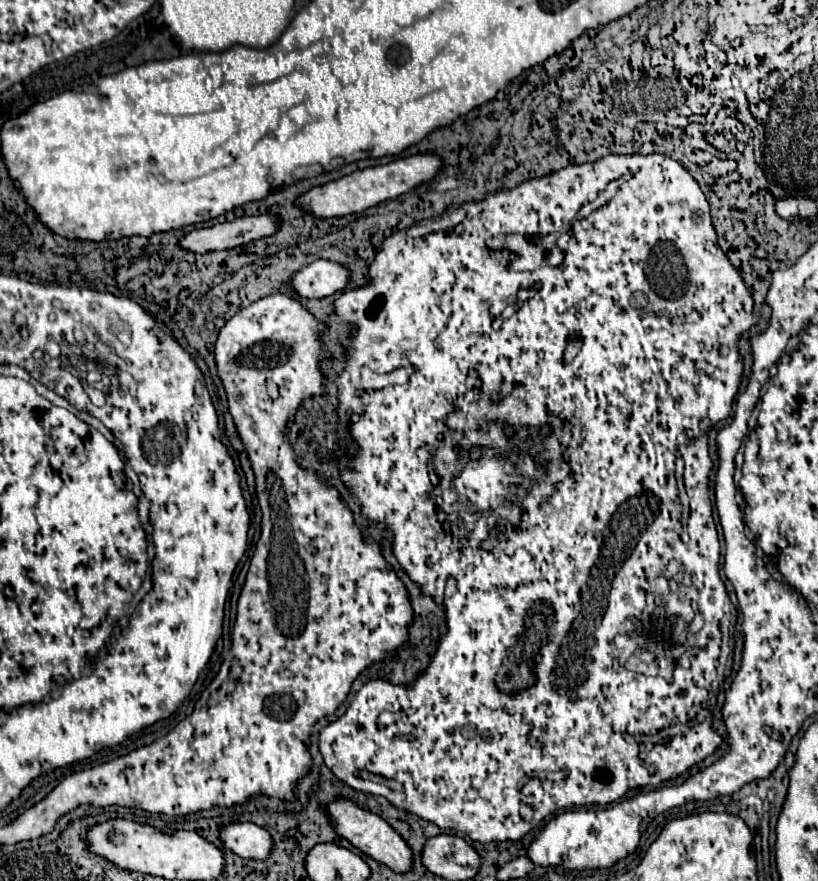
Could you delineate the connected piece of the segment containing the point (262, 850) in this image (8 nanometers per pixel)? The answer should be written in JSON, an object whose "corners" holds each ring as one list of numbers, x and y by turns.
{"corners":[[256,823,220,825,220,839,226,849,244,859,266,859,272,847,270,833]]}

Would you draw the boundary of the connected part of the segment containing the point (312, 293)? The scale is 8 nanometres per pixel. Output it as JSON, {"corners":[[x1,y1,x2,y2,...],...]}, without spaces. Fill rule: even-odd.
{"corners":[[318,259,304,269,300,269,296,275,292,275,292,287,300,297,306,299,322,299,336,291,346,289,350,273,340,267,338,263]]}

